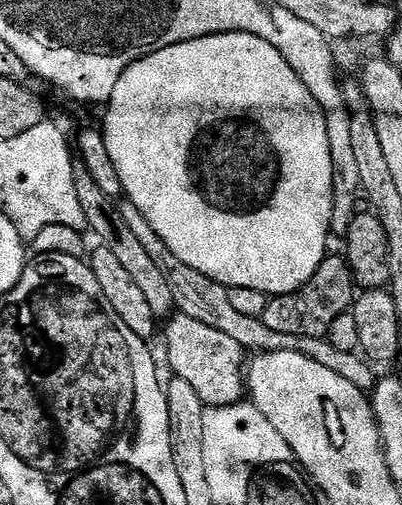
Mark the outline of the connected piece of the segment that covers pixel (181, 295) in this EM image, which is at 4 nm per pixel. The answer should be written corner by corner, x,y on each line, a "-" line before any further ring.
120,200
118,207
125,223
129,223
129,228
133,230
133,235
137,235
137,240
145,246
145,251
149,251
149,255
153,255
153,263
157,263
163,268
163,274
167,276
173,287
175,306
180,314
192,316
193,319
200,320
206,326
215,327
222,334
237,339
241,347
252,354
272,353
273,351
300,353
321,363
321,367
329,367
329,371
337,371
337,375
349,379
349,383
353,383
353,387
364,391
374,390
377,377
376,374
371,374
373,365
370,360
364,359
359,353
337,351
337,347
333,347
333,343
329,343
322,337
281,335
279,332
271,330
270,327
265,327
265,323
258,317
240,315
229,304
227,286
209,279
209,275
201,275
201,271
193,271
193,267
185,267
185,263
181,263
181,259
177,259
177,255
173,255
173,251
169,251
169,247
165,247
161,235
157,235
157,231
153,231
153,227
149,227
149,219
145,219
145,215
141,215
141,211
137,211
137,207
132,201

